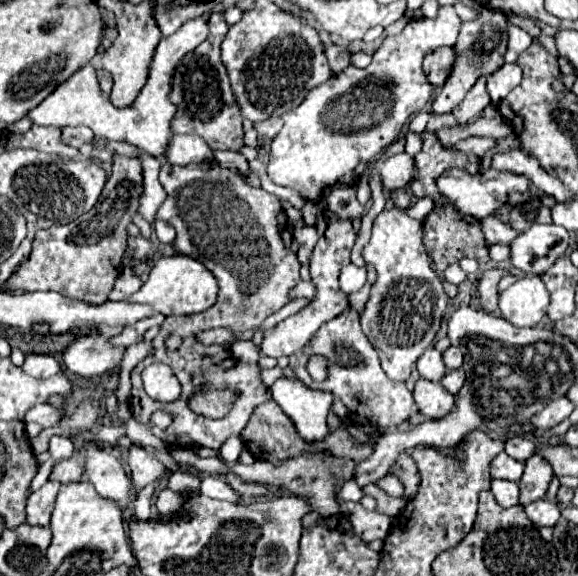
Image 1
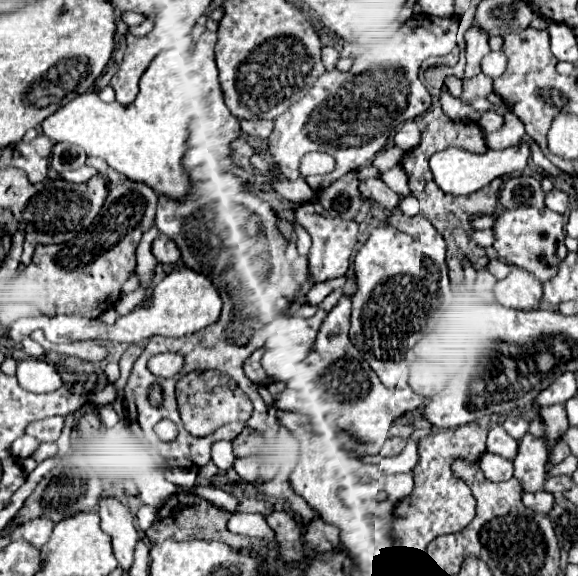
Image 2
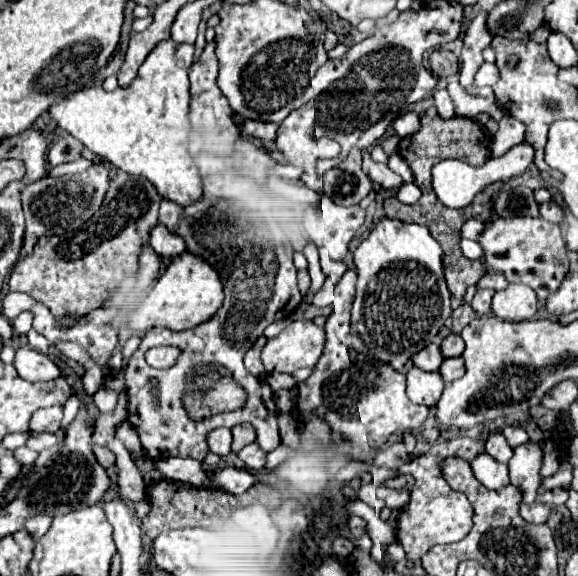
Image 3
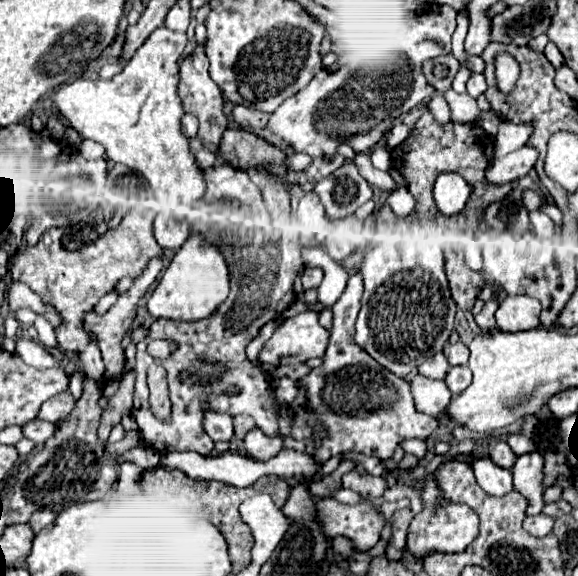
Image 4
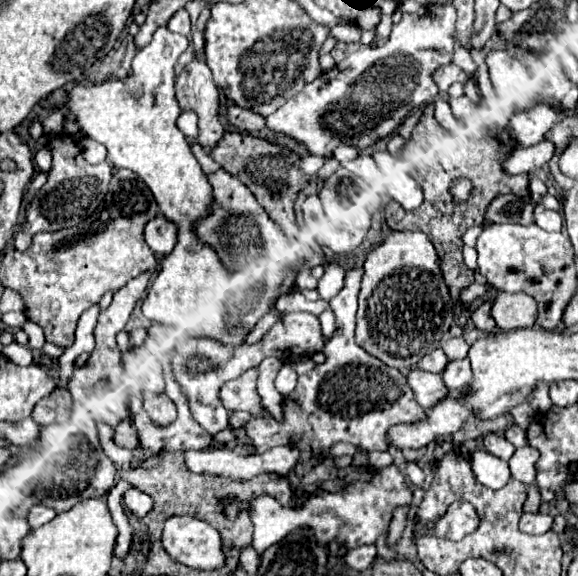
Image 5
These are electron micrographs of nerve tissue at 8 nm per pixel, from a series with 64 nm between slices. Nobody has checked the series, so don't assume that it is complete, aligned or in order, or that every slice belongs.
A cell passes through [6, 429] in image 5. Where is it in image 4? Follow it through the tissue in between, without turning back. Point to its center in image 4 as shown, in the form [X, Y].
[37, 431]

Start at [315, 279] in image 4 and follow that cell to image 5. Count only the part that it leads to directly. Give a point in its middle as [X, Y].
[309, 279]

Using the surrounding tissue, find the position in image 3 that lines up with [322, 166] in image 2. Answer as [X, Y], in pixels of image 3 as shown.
[325, 152]

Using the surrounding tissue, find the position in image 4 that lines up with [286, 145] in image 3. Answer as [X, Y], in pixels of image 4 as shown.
[280, 135]

